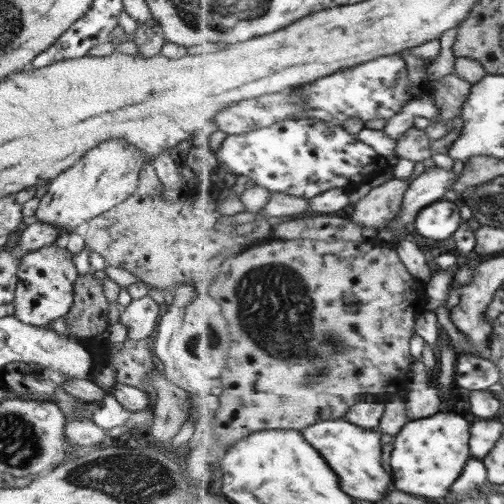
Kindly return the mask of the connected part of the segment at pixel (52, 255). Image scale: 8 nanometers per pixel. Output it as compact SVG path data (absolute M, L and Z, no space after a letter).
M62 243L46 244L34 251L21 255L16 272L17 284L14 289L13 316L29 326L45 327L52 320L64 316L72 303L73 282L77 271L71 260L72 254Z

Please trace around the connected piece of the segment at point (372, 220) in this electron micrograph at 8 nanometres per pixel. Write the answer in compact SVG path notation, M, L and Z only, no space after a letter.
M394 178L373 188L353 206L351 219L362 227L371 228L374 233L387 228L402 210L402 202L409 187L409 180Z

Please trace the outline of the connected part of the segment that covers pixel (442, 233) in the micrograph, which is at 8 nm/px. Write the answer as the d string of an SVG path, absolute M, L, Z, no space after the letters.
M441 200L421 210L414 222L421 237L442 241L454 236L462 221L460 204Z

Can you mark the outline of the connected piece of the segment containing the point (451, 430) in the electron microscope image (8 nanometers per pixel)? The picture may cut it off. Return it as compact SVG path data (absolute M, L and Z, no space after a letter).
M437 413L431 418L409 422L395 440L391 454L393 483L397 490L428 499L446 498L465 464L473 458L470 451L471 424L457 414Z

